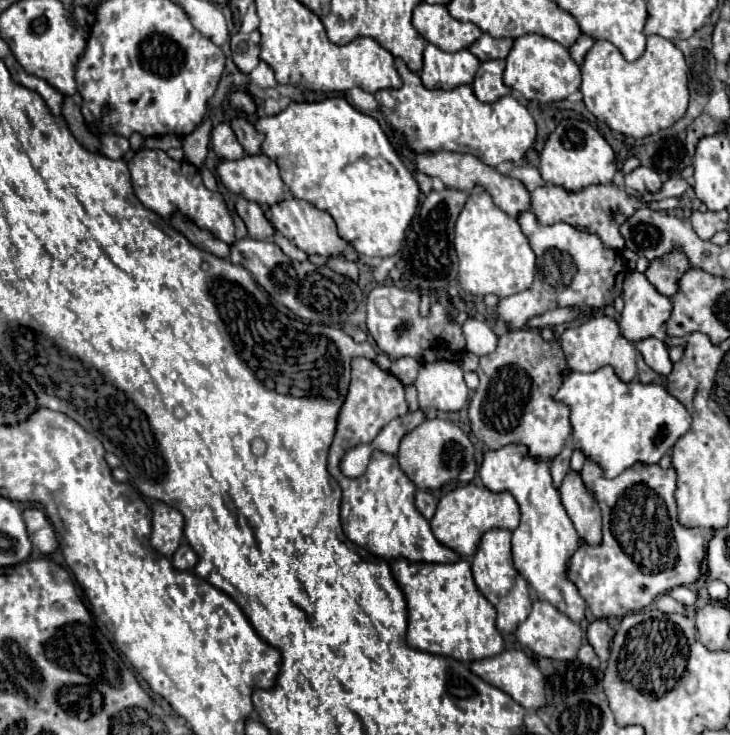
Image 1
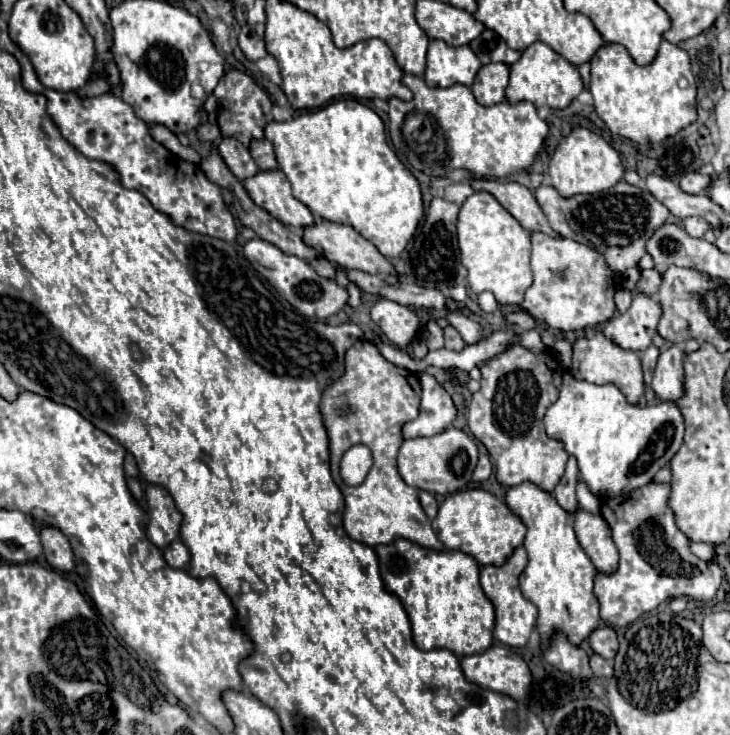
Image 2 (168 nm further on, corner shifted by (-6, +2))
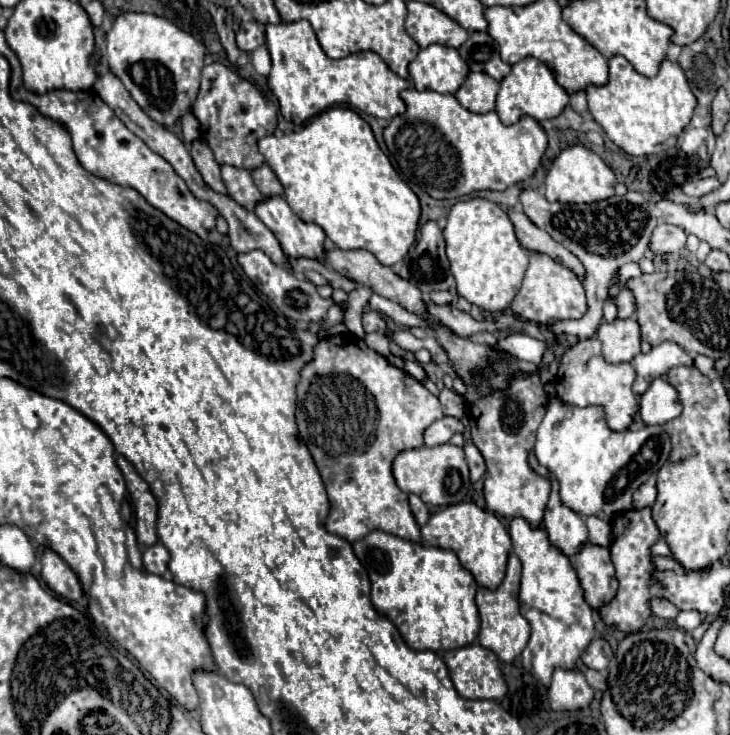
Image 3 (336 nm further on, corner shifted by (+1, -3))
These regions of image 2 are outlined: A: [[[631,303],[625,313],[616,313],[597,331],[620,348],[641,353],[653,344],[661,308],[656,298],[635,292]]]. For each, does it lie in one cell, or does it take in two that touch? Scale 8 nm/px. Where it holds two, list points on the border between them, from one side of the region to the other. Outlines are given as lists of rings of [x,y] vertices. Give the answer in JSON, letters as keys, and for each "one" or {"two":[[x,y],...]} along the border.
{"A":"one"}

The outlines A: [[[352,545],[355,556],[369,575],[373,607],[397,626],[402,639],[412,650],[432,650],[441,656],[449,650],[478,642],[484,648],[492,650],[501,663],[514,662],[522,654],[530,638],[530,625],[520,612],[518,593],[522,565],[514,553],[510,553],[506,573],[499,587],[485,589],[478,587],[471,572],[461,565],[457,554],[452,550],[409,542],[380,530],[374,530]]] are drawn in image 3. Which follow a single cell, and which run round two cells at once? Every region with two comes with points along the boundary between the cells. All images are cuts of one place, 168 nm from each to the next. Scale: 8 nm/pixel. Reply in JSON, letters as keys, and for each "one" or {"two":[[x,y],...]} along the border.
{"A":{"two":[[479,588],[475,593],[475,603],[480,619],[477,641]]}}

